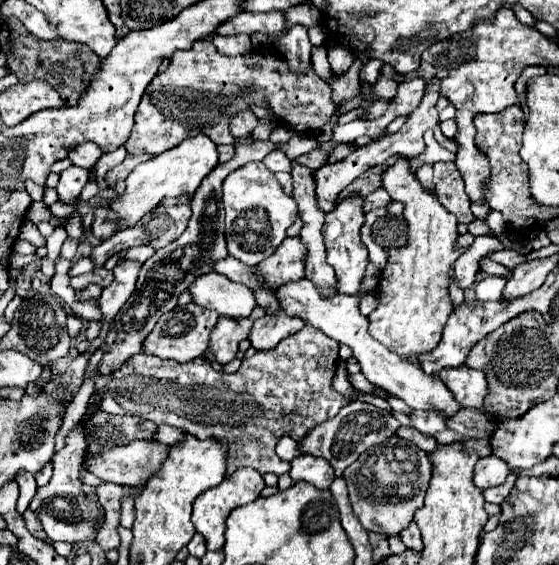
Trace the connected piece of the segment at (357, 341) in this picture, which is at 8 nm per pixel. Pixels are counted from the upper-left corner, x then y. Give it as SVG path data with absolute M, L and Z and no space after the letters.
M306 277L292 281L292 283L284 283L274 293L276 293L276 299L280 303L280 309L286 311L286 315L298 317L304 323L320 329L330 339L336 339L338 343L348 345L354 351L354 357L358 359L364 377L368 381L372 381L374 385L384 387L392 395L398 395L400 399L404 399L408 407L412 407L412 409L438 409L438 411L444 411L448 417L452 417L460 409L454 395L450 395L450 391L446 389L446 385L440 379L432 379L422 369L414 367L412 363L398 359L398 355L394 355L392 351L386 351L386 347L382 347L382 343L378 343L368 333L368 317L360 313L360 299L354 299L350 295L322 297L318 287L314 287L314 283Z

